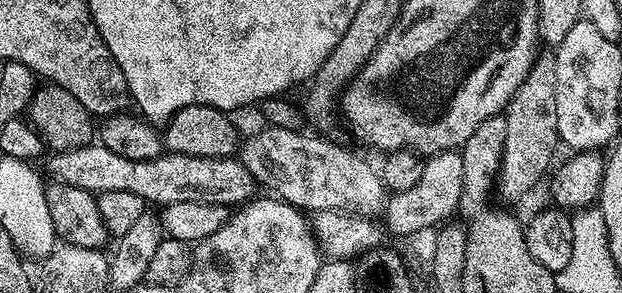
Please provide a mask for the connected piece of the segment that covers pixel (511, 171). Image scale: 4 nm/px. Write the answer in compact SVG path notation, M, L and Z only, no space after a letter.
M541 51L530 66L530 74L518 86L514 98L503 113L506 118L506 142L500 163L498 192L504 200L520 200L540 179L549 175L556 148L561 147L558 134L558 62L555 51Z

